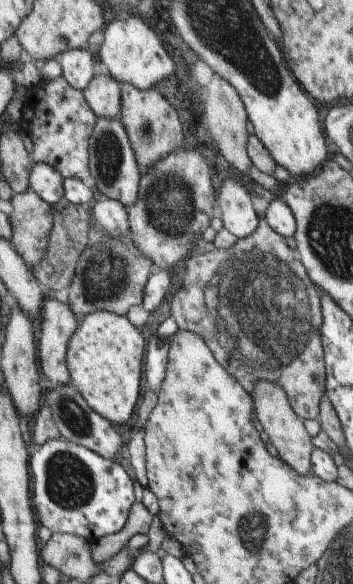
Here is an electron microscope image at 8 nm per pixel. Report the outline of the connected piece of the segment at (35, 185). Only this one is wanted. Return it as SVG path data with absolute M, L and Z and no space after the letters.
M33 163L28 174L28 190L51 207L63 197L62 176L49 164Z

